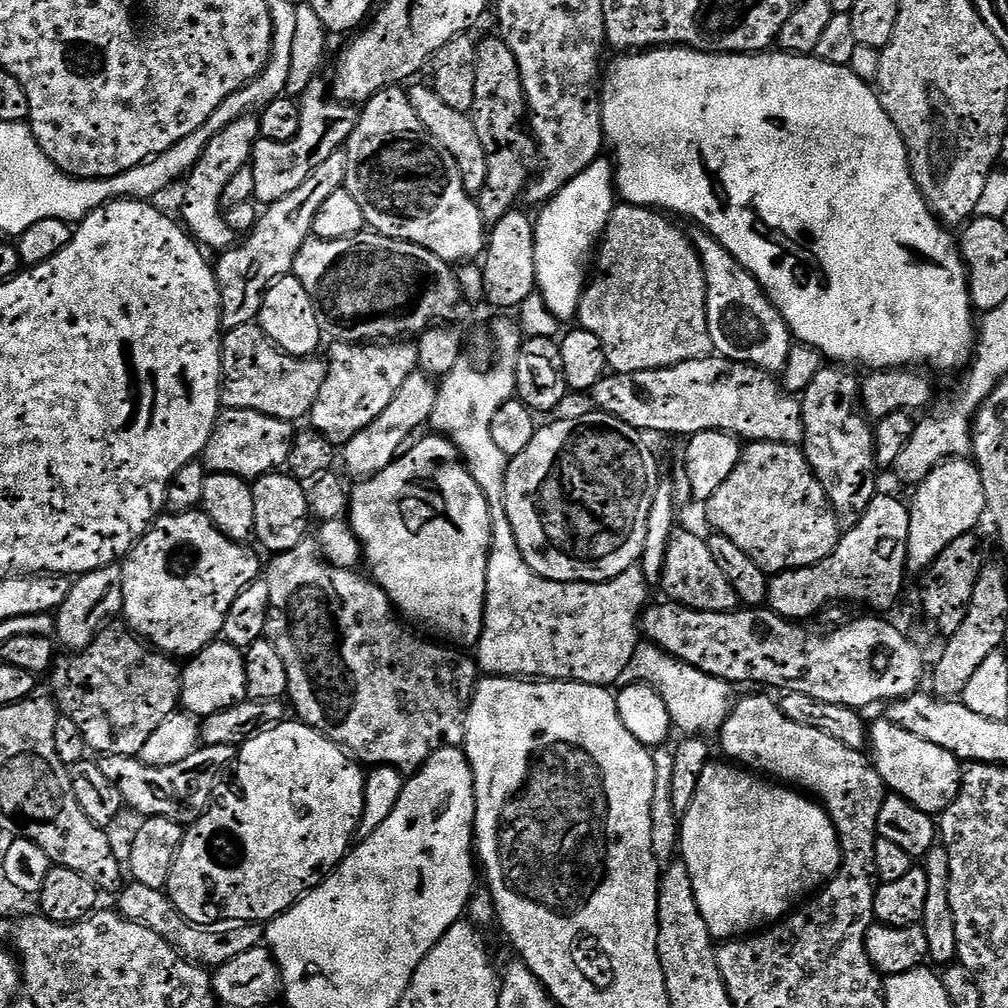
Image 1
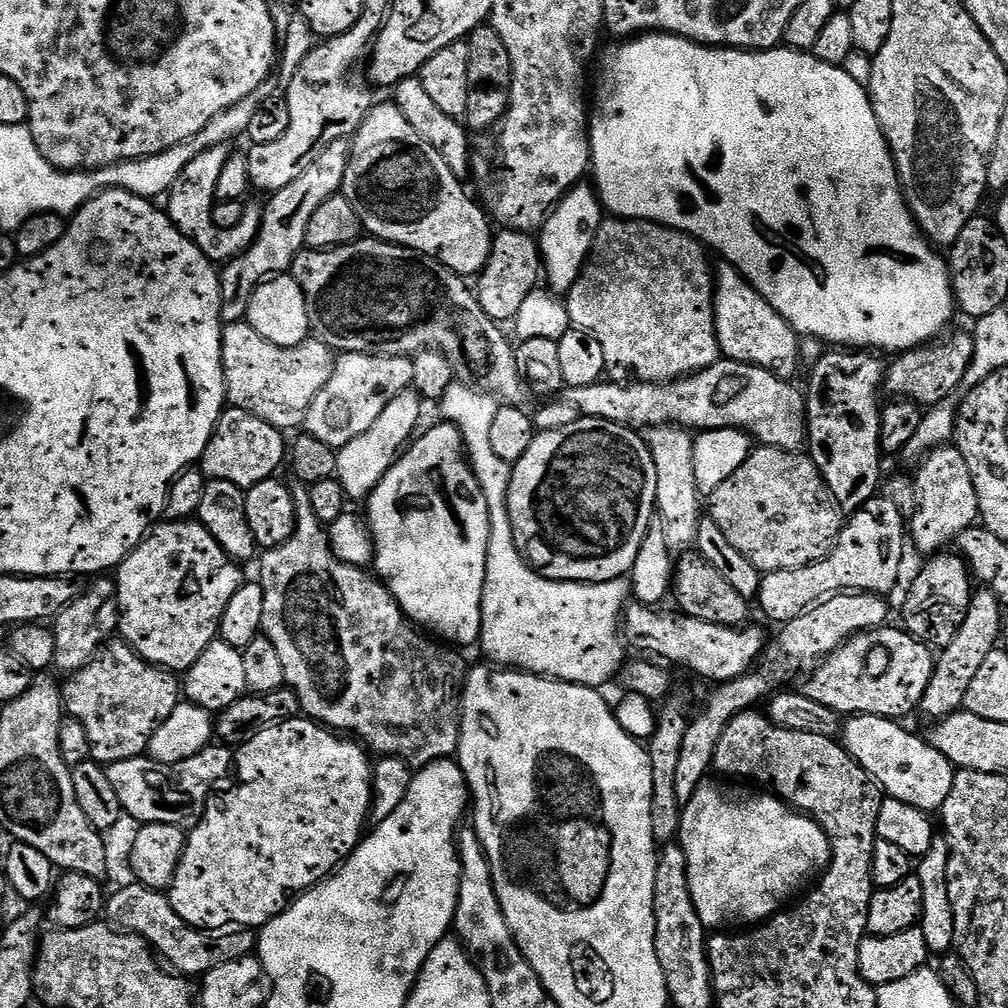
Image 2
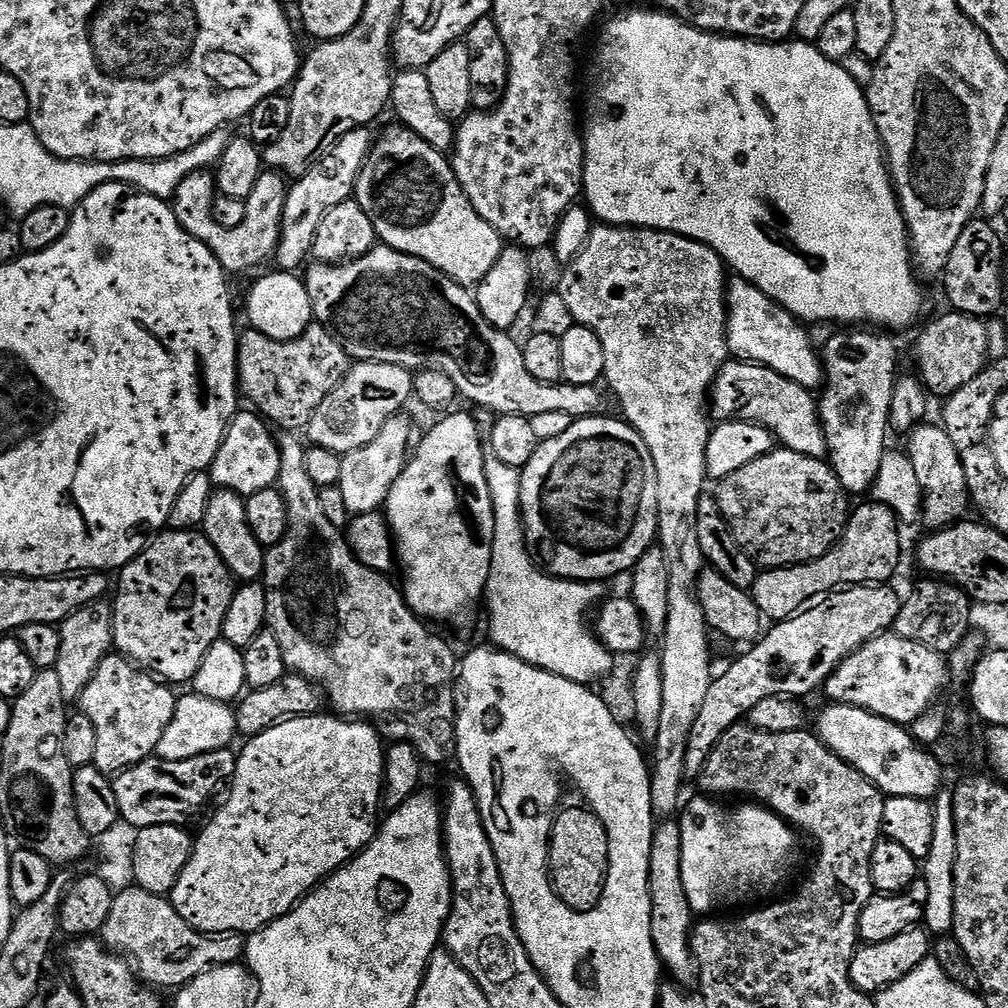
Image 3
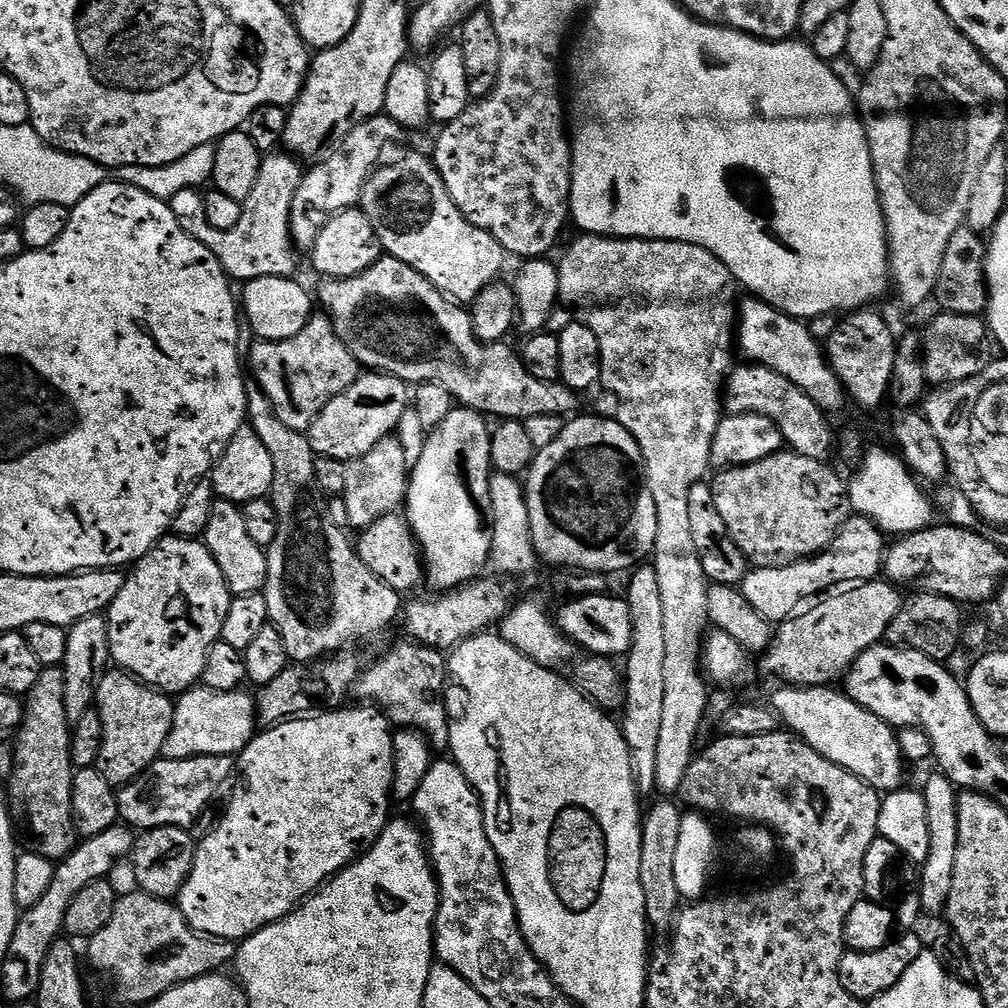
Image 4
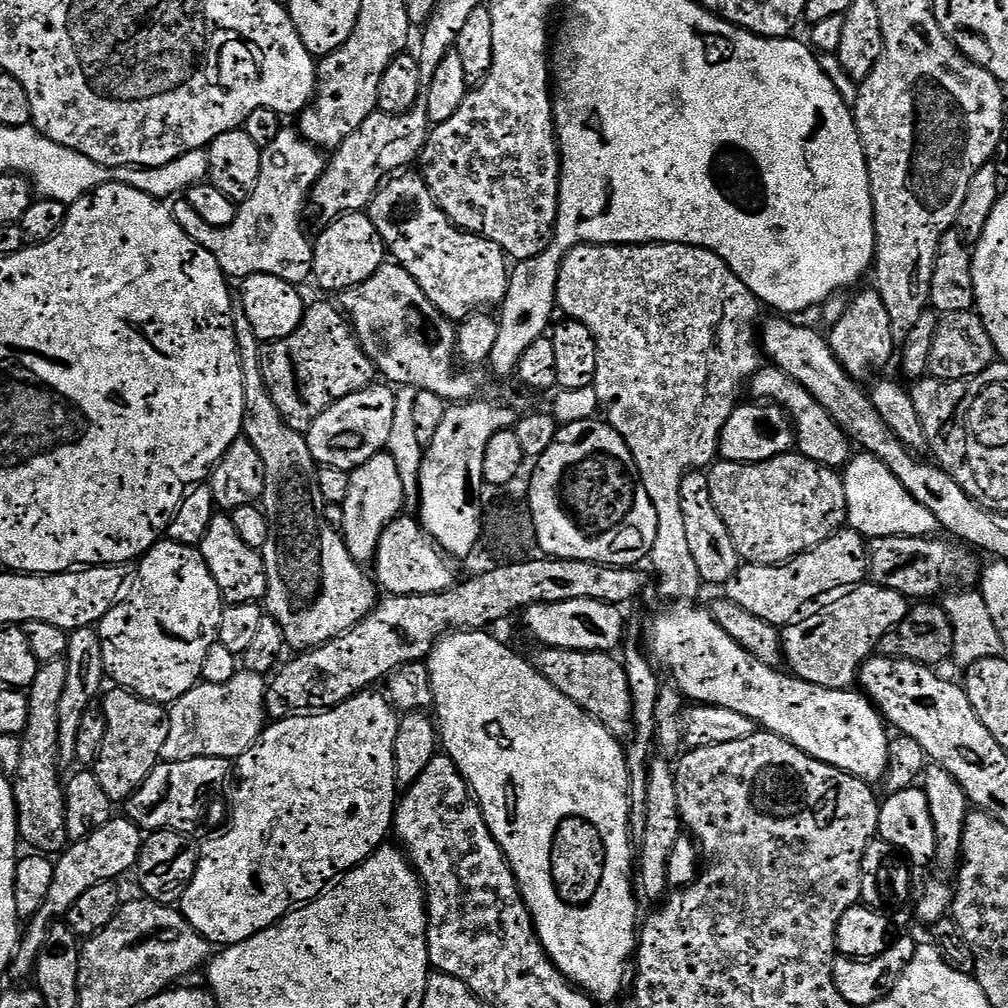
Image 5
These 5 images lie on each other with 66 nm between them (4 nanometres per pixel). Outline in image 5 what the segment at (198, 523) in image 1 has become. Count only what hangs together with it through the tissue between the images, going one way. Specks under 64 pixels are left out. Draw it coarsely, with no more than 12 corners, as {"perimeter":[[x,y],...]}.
{"perimeter":[[164,538],[100,619],[107,679],[171,706],[226,605],[199,547]]}

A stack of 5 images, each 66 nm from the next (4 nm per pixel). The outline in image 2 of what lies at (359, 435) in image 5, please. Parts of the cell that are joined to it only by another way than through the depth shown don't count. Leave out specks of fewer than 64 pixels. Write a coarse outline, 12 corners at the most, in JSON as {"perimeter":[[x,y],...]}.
{"perimeter":[[336,356],[303,427],[339,449],[412,388],[407,356]]}

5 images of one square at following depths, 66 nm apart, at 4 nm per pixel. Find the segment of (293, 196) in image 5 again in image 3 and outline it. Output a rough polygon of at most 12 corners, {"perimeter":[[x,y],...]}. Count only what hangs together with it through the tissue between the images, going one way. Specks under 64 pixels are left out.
{"perimeter":[[211,175],[186,178],[172,213],[225,273],[273,259],[289,185],[258,178],[255,204],[234,230],[212,217]]}

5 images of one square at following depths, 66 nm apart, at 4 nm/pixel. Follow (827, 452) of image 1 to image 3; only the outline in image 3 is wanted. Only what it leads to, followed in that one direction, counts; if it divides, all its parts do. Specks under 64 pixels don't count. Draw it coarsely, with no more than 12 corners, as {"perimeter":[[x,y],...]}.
{"perimeter":[[840,330],[822,350],[826,462],[871,493],[890,436],[896,344]]}

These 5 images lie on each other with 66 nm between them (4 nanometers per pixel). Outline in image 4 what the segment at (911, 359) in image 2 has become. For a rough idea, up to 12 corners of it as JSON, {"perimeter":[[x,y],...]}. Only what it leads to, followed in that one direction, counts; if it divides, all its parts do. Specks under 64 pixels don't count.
{"perimeter":[[941,311],[924,341],[929,385],[974,378],[990,362],[980,316]]}

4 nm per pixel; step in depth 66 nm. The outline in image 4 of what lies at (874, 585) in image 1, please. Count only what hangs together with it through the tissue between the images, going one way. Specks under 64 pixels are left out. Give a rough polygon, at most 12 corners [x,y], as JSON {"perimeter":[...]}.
{"perimeter":[[852,514],[823,552],[752,568],[742,591],[783,622],[813,598],[877,579],[885,533]]}

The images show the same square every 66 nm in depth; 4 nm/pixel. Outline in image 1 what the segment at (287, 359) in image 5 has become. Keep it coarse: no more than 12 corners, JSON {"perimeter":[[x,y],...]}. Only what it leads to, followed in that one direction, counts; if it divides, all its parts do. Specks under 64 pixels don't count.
{"perimeter":[[253,322],[220,345],[220,403],[305,419],[325,361],[291,356]]}

